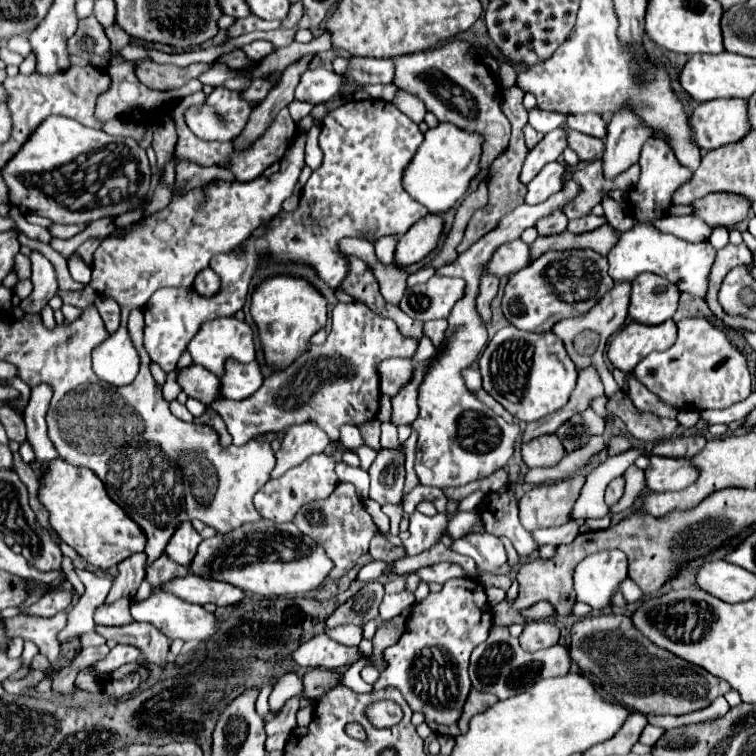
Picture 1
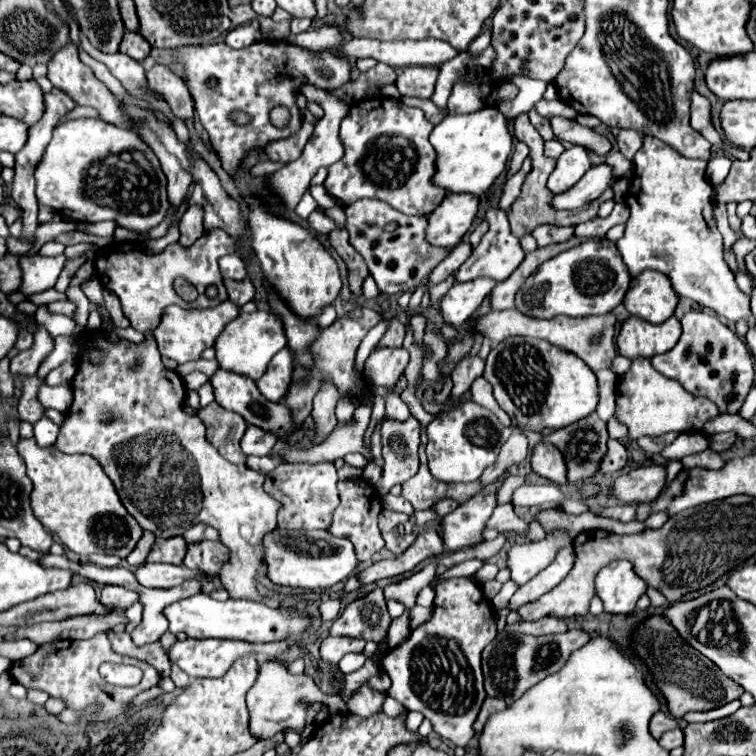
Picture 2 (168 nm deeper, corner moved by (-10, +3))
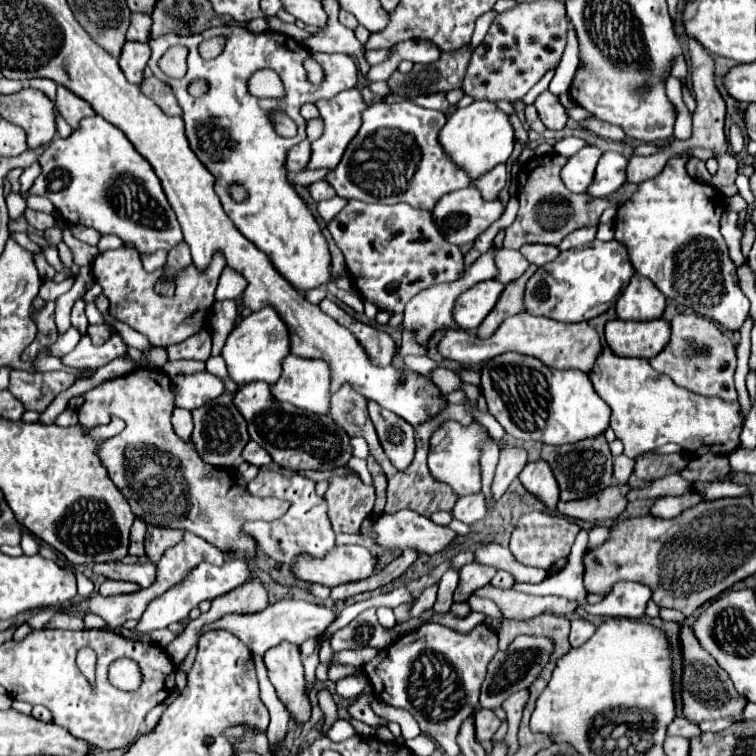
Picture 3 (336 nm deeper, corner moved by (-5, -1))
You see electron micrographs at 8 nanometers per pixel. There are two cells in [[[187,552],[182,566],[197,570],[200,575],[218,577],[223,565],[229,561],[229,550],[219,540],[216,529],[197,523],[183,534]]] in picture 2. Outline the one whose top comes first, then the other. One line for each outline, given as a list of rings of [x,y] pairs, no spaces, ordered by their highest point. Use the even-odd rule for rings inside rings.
[[[197,523],[183,534],[184,541],[187,544],[200,543],[200,541],[218,541],[220,535],[216,529],[209,525]]]
[[[220,540],[200,541],[200,543],[187,544],[187,552],[182,566],[197,570],[200,575],[218,577],[223,565],[229,561],[229,550]]]

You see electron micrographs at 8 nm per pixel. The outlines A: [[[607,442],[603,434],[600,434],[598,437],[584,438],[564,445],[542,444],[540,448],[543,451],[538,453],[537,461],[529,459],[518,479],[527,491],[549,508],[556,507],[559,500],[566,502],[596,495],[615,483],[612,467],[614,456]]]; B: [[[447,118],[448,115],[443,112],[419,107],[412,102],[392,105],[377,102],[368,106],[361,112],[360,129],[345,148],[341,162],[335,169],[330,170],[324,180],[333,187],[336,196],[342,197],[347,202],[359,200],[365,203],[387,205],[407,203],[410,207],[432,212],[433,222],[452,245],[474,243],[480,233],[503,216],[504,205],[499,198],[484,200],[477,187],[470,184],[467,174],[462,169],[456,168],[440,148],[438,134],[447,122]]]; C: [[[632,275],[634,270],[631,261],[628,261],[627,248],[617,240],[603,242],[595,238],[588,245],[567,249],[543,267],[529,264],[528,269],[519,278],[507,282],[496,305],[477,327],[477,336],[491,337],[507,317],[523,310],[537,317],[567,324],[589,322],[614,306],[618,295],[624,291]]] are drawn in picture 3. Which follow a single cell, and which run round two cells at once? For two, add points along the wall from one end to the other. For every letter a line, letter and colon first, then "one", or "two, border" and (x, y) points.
A: two, border (537, 456), (541, 457), (550, 467), (558, 486), (560, 499)
B: two, border (470, 184), (444, 194), (434, 204), (432, 212)
C: two, border (539, 267), (524, 284), (522, 295), (522, 307), (524, 309)

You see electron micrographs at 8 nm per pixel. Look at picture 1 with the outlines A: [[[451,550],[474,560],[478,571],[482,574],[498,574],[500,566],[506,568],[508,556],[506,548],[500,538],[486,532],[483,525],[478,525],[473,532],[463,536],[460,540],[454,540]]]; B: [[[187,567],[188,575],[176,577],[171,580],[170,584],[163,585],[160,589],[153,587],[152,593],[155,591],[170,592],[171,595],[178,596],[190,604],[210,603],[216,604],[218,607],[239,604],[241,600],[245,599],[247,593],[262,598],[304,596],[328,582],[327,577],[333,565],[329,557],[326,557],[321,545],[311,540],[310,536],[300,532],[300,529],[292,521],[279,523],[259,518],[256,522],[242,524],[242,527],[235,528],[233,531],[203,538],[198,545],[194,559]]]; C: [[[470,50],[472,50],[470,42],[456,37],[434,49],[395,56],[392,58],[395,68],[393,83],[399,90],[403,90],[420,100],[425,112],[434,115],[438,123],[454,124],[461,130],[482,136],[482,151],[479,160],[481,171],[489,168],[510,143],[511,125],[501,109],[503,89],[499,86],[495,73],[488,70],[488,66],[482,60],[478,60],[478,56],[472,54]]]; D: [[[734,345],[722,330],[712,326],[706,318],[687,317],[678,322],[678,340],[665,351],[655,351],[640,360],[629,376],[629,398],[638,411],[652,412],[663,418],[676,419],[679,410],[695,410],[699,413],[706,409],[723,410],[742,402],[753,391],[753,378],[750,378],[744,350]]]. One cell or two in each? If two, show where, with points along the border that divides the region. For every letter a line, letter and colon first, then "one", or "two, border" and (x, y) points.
A: one
B: two, border (189, 573), (193, 572), (202, 577), (217, 581), (226, 581), (240, 587), (246, 593)
C: one
D: two, border (630, 375), (662, 401), (672, 404), (678, 410)

